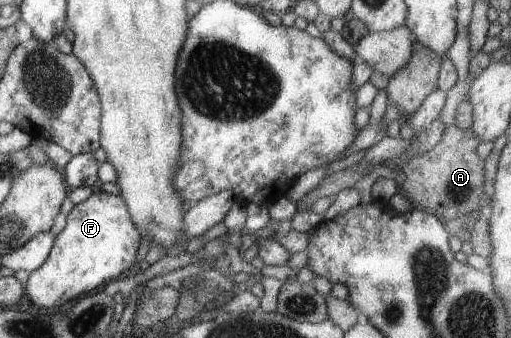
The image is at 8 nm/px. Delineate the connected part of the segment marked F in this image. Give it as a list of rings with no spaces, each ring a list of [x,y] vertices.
[[[95,189],[89,199],[74,205],[66,219],[67,224],[54,239],[49,257],[40,268],[30,273],[24,283],[24,299],[41,312],[61,309],[79,295],[103,289],[121,272],[132,267],[141,245],[141,234],[130,220],[126,203],[120,195]]]

